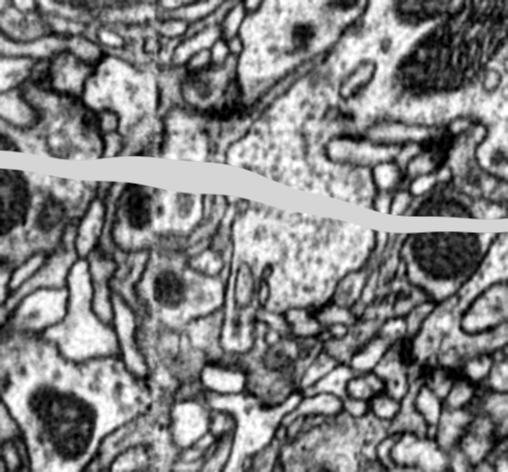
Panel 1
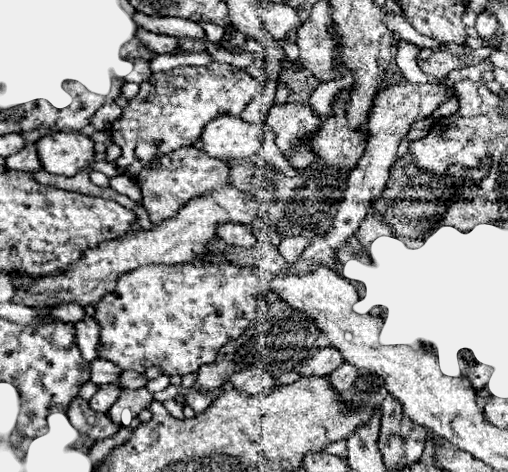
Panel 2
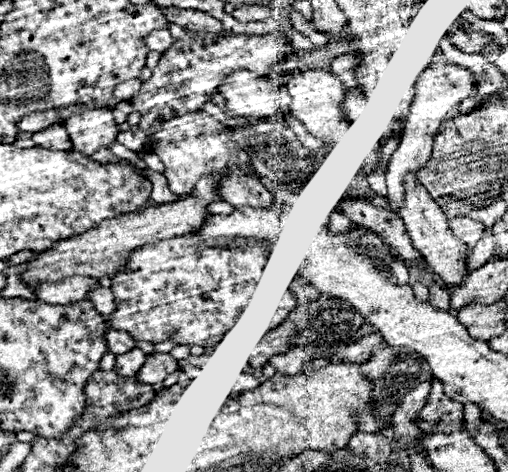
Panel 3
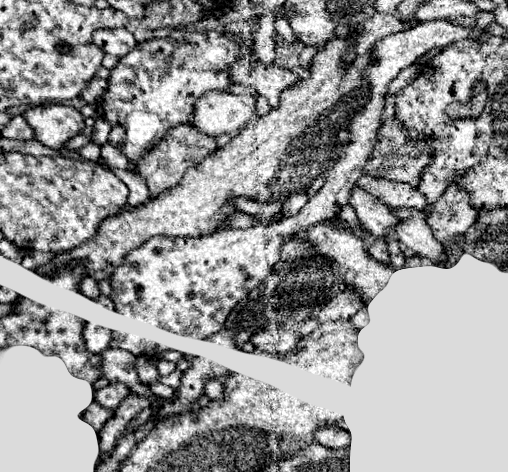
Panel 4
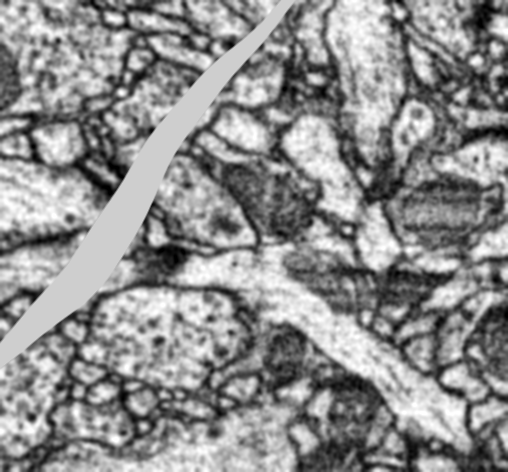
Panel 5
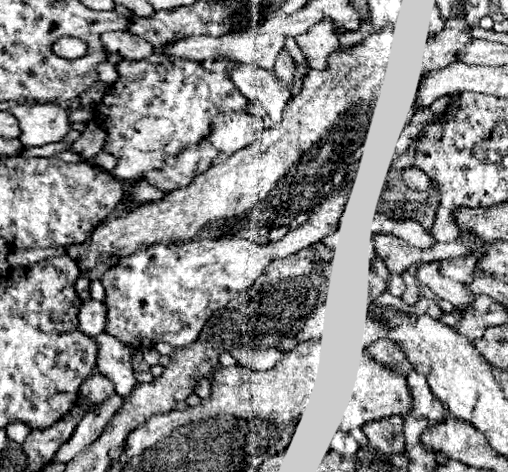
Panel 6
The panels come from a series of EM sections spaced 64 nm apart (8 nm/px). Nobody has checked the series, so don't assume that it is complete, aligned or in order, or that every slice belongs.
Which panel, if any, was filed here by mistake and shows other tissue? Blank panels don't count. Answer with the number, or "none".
1

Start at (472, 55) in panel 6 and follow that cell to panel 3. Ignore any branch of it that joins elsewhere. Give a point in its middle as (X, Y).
(469, 43)

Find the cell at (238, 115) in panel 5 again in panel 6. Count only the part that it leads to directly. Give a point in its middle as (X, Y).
(231, 134)

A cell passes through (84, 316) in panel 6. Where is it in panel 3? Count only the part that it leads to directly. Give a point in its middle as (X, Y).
(103, 297)

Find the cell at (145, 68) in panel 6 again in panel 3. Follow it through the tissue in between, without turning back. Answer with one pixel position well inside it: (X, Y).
(187, 75)

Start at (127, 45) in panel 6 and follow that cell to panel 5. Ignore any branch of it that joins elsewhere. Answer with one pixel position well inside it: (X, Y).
(138, 60)

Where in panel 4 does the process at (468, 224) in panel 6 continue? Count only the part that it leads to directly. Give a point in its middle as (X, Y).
(492, 184)

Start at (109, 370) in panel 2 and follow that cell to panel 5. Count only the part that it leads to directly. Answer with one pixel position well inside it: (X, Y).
(90, 374)

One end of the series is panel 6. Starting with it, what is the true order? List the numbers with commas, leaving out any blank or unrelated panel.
6, 4, 2, 3, 5

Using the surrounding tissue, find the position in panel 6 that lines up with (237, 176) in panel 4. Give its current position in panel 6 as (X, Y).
(238, 189)

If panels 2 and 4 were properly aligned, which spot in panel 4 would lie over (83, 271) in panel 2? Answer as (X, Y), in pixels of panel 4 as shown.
(87, 245)

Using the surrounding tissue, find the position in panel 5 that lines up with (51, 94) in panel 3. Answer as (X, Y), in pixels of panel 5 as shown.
(15, 101)

